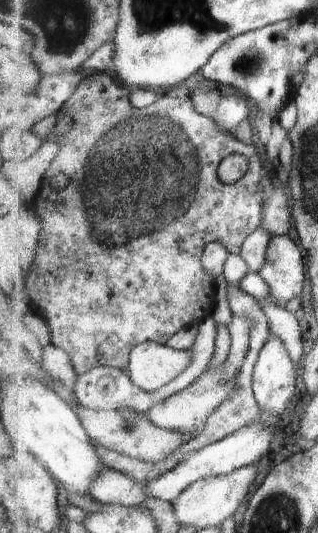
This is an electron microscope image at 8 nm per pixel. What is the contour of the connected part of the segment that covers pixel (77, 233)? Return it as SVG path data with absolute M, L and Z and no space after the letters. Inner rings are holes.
M110 70L93 71L85 81L79 85L77 93L67 101L56 116L64 113L69 116L69 129L63 135L50 137L51 141L61 145L59 157L52 163L45 179L43 187L35 201L35 211L43 219L43 229L37 247L37 257L27 279L25 279L25 298L30 304L31 324L38 326L44 333L47 341L65 349L71 355L71 361L77 369L77 373L107 365L129 371L131 354L134 347L147 342L165 341L177 335L179 331L202 325L207 317L213 316L215 311L215 299L217 288L215 277L207 271L203 265L203 257L210 243L223 243L231 253L241 254L243 246L250 235L253 235L262 225L264 218L263 199L265 199L265 187L269 183L267 166L264 164L263 155L259 154L254 144L247 144L225 132L223 127L214 117L203 115L195 105L193 97L169 97L165 93L157 103L151 107L137 108L131 103L133 89L125 85L119 77L113 75ZM241 153L249 161L248 172L244 177L234 183L223 183L219 175L221 163L229 157Z

